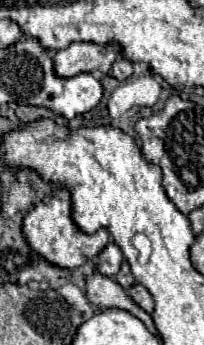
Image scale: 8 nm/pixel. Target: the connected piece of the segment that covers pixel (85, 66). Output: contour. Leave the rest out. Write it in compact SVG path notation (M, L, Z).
M74 42L72 46L54 54L54 70L62 78L92 70L102 70L102 74L108 74L118 58L122 58L122 46L116 42Z

